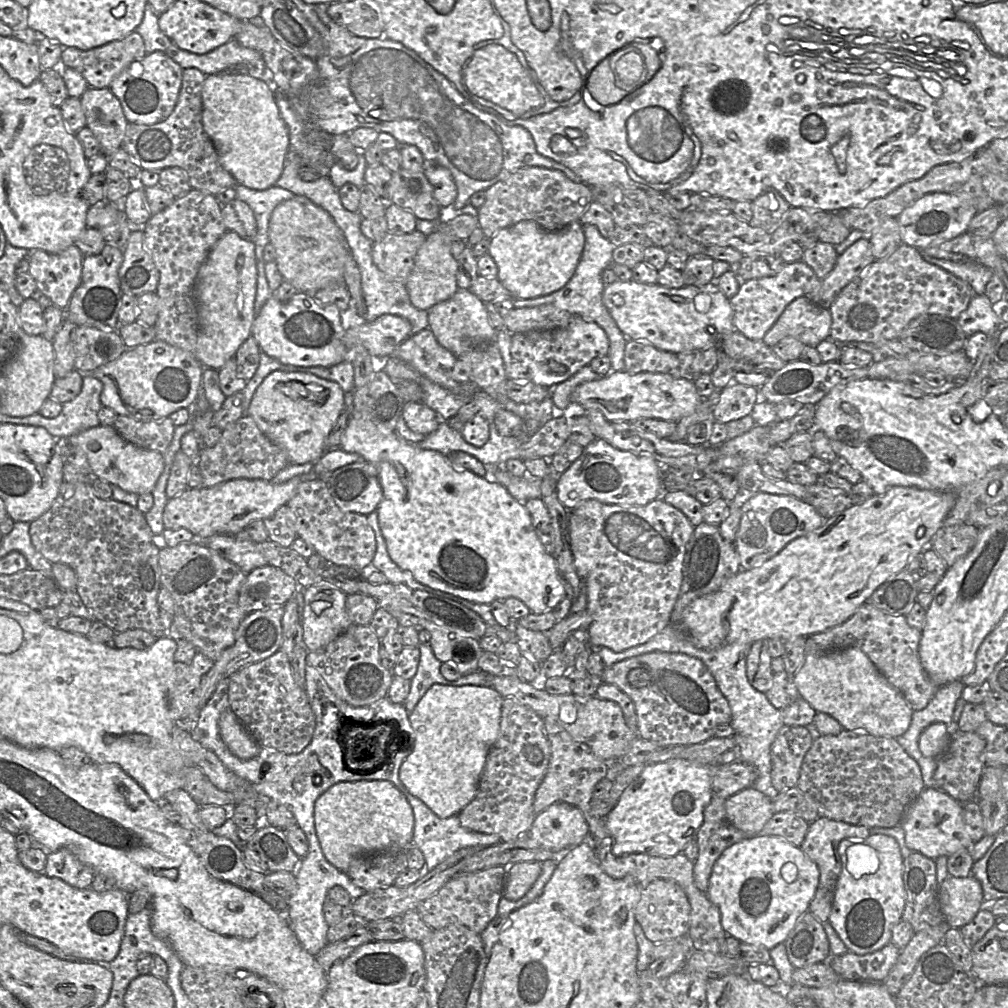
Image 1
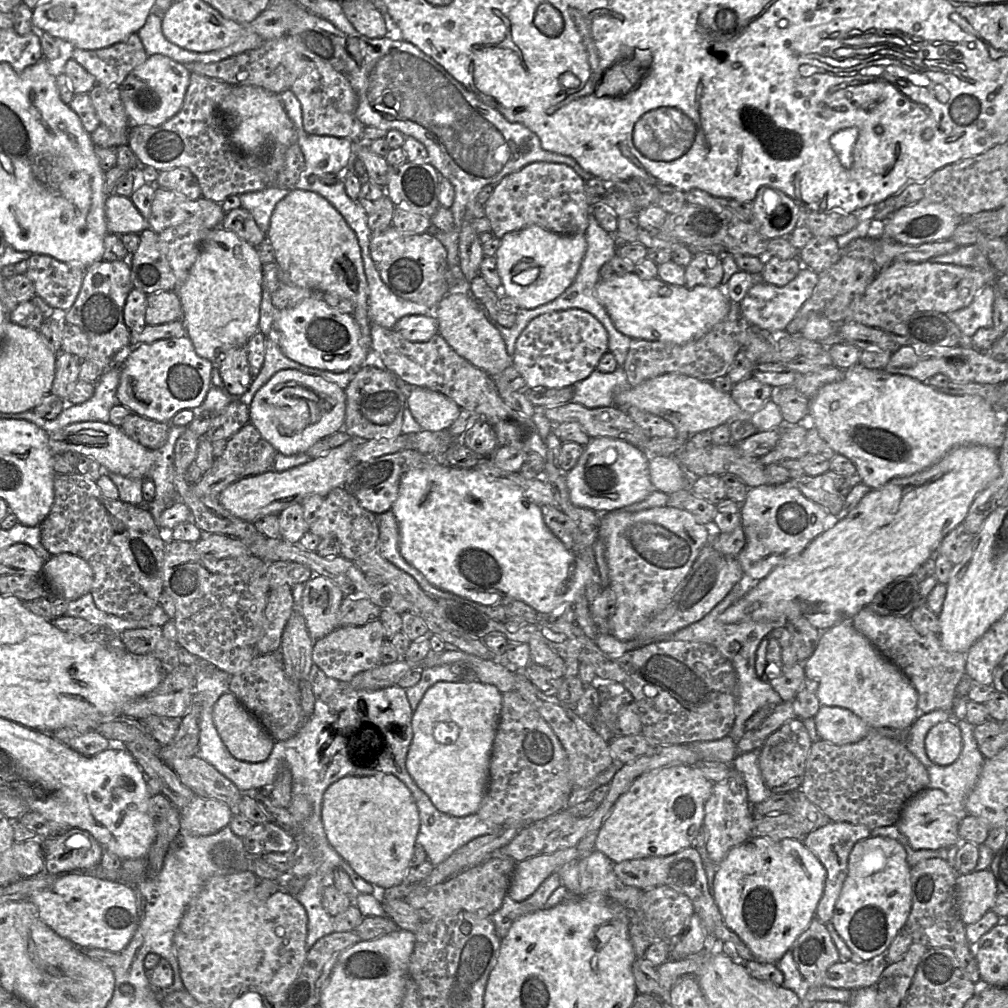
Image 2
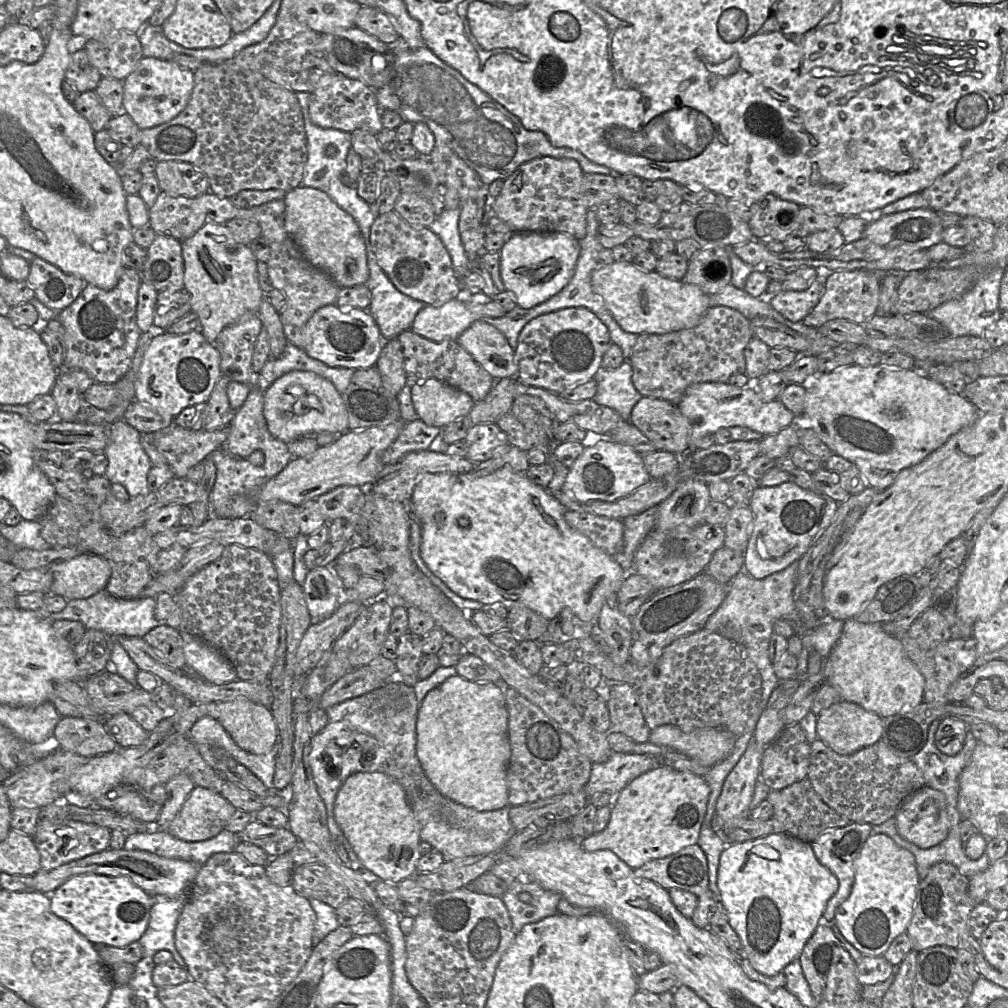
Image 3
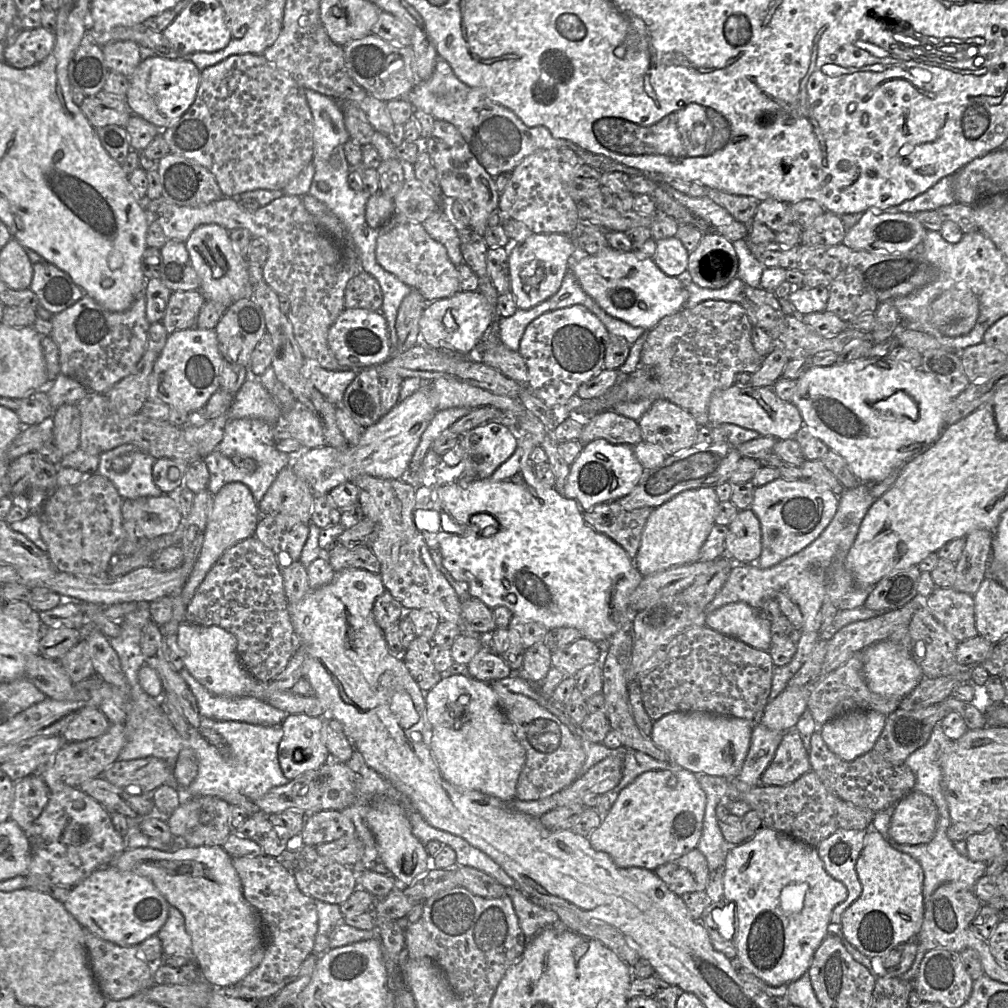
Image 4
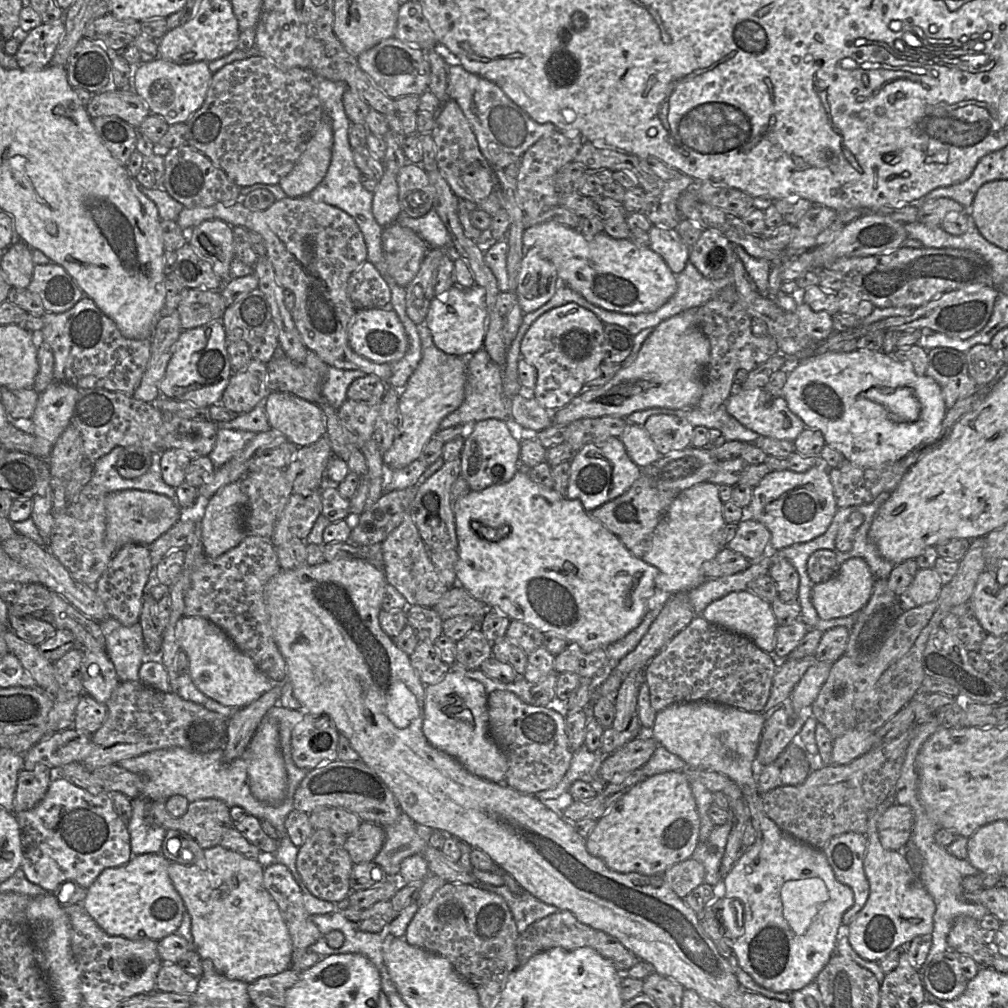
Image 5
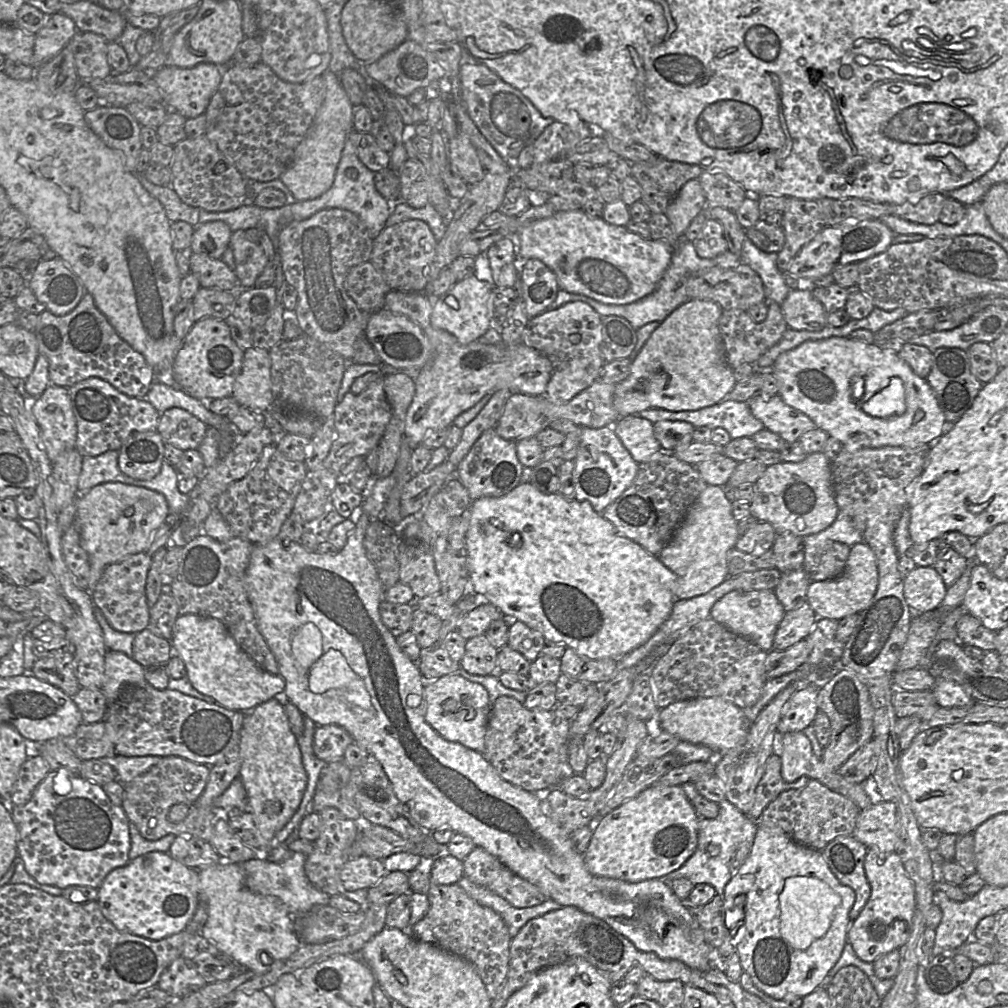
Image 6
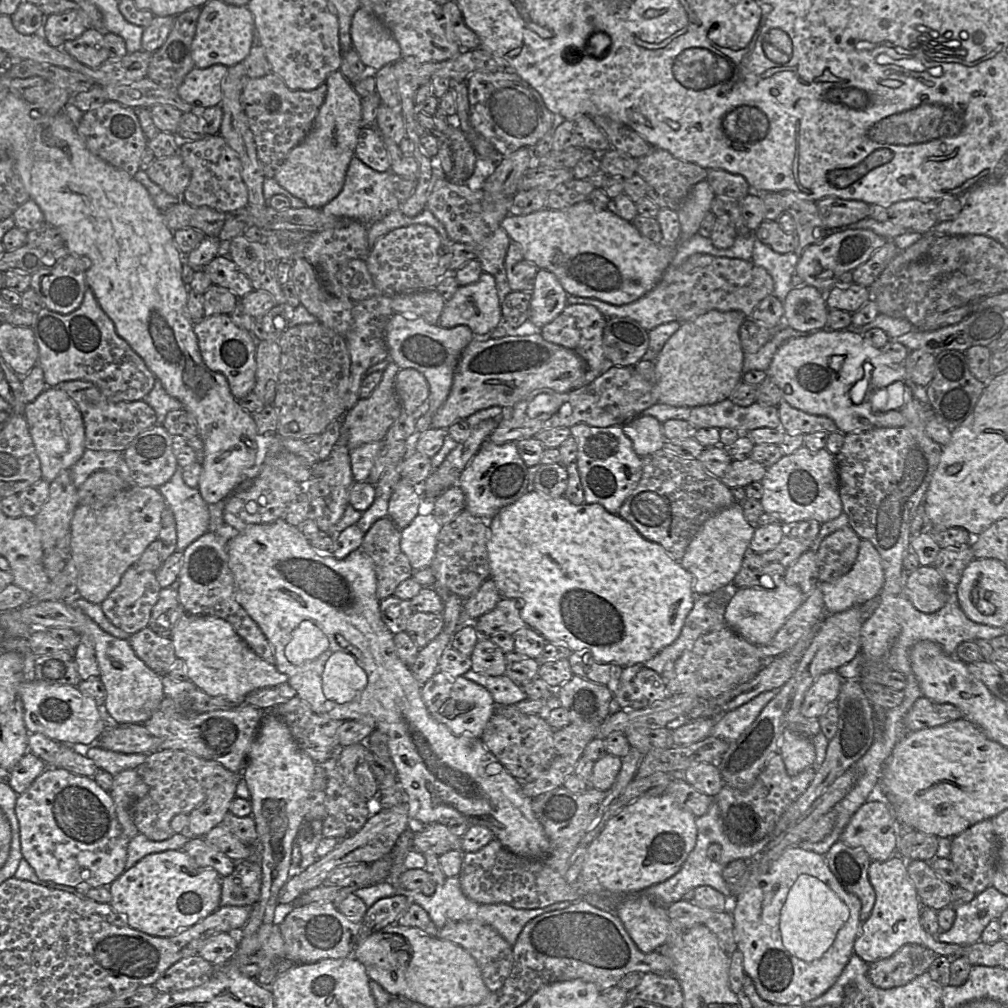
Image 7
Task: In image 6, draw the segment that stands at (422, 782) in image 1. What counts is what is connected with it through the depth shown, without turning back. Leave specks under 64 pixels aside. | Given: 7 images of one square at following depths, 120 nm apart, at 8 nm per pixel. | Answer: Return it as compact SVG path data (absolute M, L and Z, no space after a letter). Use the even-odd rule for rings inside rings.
M449 674L427 681L424 685L424 698L425 720L441 737L484 753L485 734L491 710L488 691L485 687L459 674Z

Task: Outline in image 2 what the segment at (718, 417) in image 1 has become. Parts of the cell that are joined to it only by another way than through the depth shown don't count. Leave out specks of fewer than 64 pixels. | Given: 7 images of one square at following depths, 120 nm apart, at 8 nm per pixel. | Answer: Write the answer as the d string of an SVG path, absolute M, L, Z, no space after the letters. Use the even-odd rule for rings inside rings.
M751 376L735 384L730 395L743 411L755 413L772 398L773 387Z

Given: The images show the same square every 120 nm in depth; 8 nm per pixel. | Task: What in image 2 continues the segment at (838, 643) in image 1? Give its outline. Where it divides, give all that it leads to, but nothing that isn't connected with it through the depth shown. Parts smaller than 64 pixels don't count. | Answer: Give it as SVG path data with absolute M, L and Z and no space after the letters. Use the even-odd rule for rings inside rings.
M863 608L852 617L852 625L909 679L917 691L918 715L937 709L953 711L956 687L965 674L967 653L947 651L936 634L921 635L907 616L880 616Z

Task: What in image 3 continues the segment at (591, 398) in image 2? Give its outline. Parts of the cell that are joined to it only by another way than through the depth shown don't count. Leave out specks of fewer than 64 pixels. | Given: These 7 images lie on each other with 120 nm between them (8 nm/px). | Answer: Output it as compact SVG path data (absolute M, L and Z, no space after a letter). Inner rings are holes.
M625 361L613 370L605 370L600 367L593 379L597 383L597 391L592 400L599 405L612 408L623 420L629 421L633 407L643 397L633 385L631 364Z

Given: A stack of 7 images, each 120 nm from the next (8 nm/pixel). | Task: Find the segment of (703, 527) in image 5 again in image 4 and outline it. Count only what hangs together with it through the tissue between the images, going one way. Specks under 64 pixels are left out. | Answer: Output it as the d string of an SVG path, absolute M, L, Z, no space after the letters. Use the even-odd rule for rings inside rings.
M701 487L680 492L650 514L635 557L635 566L643 576L664 571L677 565L699 561L701 547L712 527L719 500L714 488Z

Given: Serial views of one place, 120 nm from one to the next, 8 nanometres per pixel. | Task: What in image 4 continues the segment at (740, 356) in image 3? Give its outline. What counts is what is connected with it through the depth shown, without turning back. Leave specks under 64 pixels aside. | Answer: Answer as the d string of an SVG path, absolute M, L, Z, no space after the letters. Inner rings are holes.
M707 300L692 308L682 308L647 330L640 363L653 370L653 377L663 388L664 399L690 413L700 427L707 426L709 425L709 404L714 393L731 387L738 373L753 374L763 362L763 357L757 353L752 344L752 327L745 309L736 302Z

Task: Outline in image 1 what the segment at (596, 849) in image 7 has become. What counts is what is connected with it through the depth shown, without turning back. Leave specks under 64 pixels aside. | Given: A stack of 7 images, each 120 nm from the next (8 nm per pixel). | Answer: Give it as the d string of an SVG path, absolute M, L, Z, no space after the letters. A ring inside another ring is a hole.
M682 758L649 764L627 788L605 818L605 826L612 837L612 853L615 856L647 854L649 856L673 857L685 846L696 840L703 823L704 810L712 799L713 767L716 764L698 764ZM527 861L512 864L507 869L503 897L516 901L532 888L541 874L542 862Z

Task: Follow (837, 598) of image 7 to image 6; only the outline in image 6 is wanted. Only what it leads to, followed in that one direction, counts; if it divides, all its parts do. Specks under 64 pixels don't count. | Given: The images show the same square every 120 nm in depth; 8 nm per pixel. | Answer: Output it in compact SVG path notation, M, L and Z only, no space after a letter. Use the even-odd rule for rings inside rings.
M865 542L851 547L843 573L837 578L826 581L811 581L806 602L818 618L841 620L865 610L873 599L878 586L876 555Z

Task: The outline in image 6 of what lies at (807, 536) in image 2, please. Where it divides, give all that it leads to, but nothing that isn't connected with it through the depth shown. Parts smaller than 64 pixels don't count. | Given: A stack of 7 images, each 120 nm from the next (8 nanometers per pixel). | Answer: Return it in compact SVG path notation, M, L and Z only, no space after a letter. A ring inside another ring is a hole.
M824 452L807 454L800 462L784 462L768 466L755 482L755 497L750 515L770 523L777 535L791 533L805 537L829 527L837 518L838 506L833 492L831 461Z

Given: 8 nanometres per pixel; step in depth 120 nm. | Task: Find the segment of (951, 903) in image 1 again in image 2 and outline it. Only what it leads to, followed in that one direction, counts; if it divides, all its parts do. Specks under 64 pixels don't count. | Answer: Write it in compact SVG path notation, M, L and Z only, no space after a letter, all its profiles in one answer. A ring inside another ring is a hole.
M989 868L958 874L956 878L957 909L964 924L977 922L991 910L997 893L995 876Z

